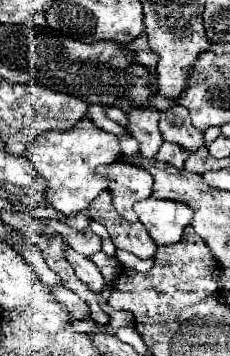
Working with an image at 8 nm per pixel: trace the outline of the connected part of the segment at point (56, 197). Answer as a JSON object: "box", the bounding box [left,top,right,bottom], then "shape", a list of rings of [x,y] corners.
{"box":[26,118,122,216],"shape":[[[90,118],[78,120],[66,132],[44,132],[40,134],[30,148],[26,150],[26,158],[34,164],[34,168],[46,178],[46,202],[58,212],[70,216],[88,208],[90,202],[108,188],[106,176],[98,174],[96,168],[100,164],[110,164],[122,160],[122,150],[118,138],[102,128],[98,128]]]}

